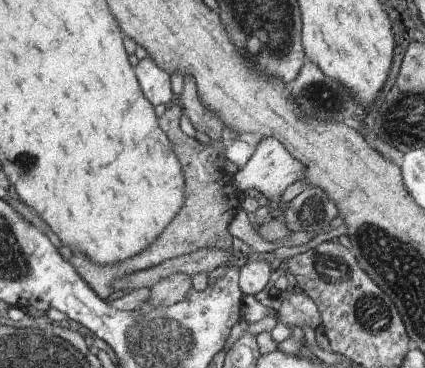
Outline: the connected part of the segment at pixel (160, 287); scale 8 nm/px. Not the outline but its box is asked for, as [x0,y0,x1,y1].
[147,273,192,306]

